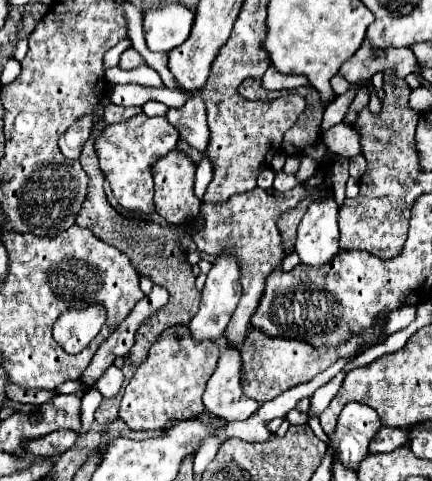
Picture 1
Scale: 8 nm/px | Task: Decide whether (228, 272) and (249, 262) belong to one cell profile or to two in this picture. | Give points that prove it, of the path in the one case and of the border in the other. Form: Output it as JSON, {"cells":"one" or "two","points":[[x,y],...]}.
{"cells":"two","points":[[215,256],[219,256],[223,252],[235,254],[239,270],[241,271],[242,296],[224,331],[223,339]]}

